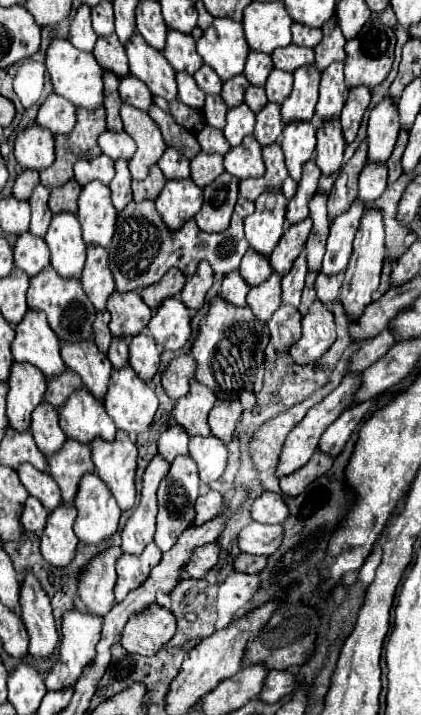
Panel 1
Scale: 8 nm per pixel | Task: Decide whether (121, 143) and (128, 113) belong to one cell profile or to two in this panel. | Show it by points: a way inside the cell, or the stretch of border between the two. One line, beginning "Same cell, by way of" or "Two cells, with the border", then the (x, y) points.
Two cells, with the border (124, 131), (126, 131), (133, 138), (133, 141), (136, 143), (137, 146), (137, 150), (135, 151), (134, 157), (130, 161), (128, 161)

